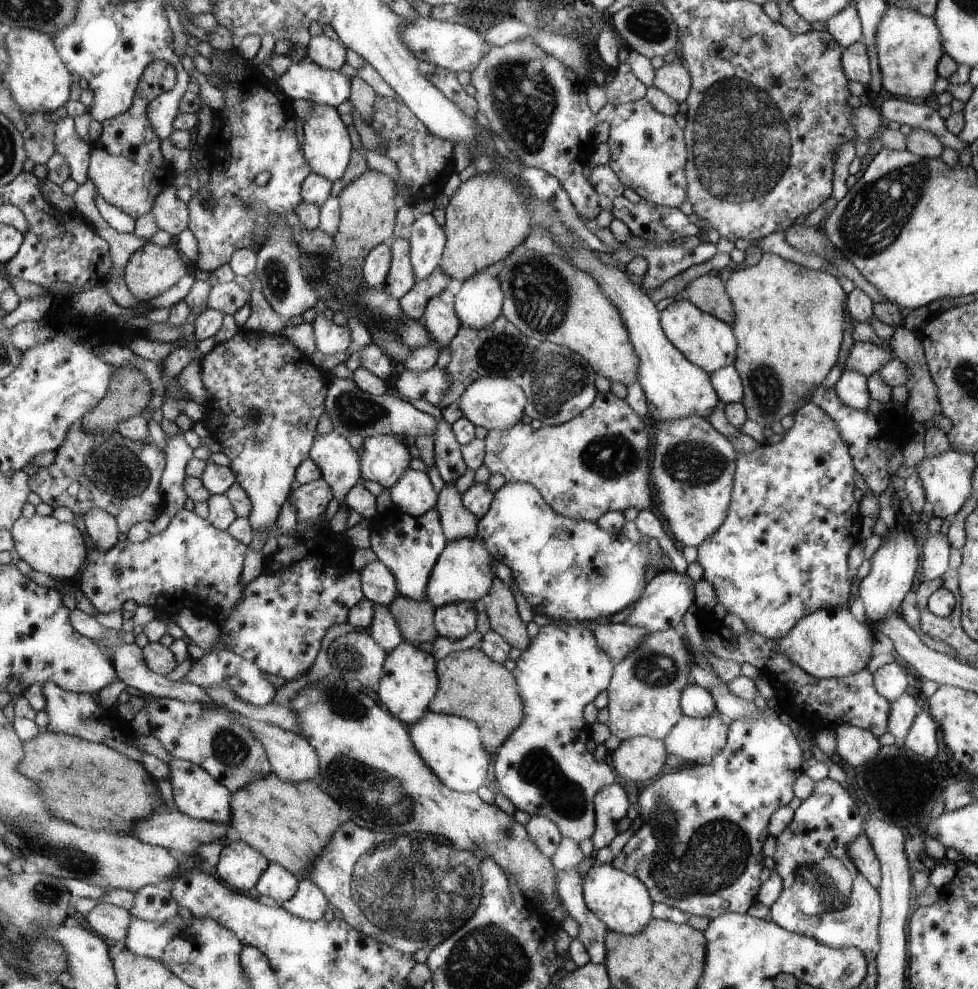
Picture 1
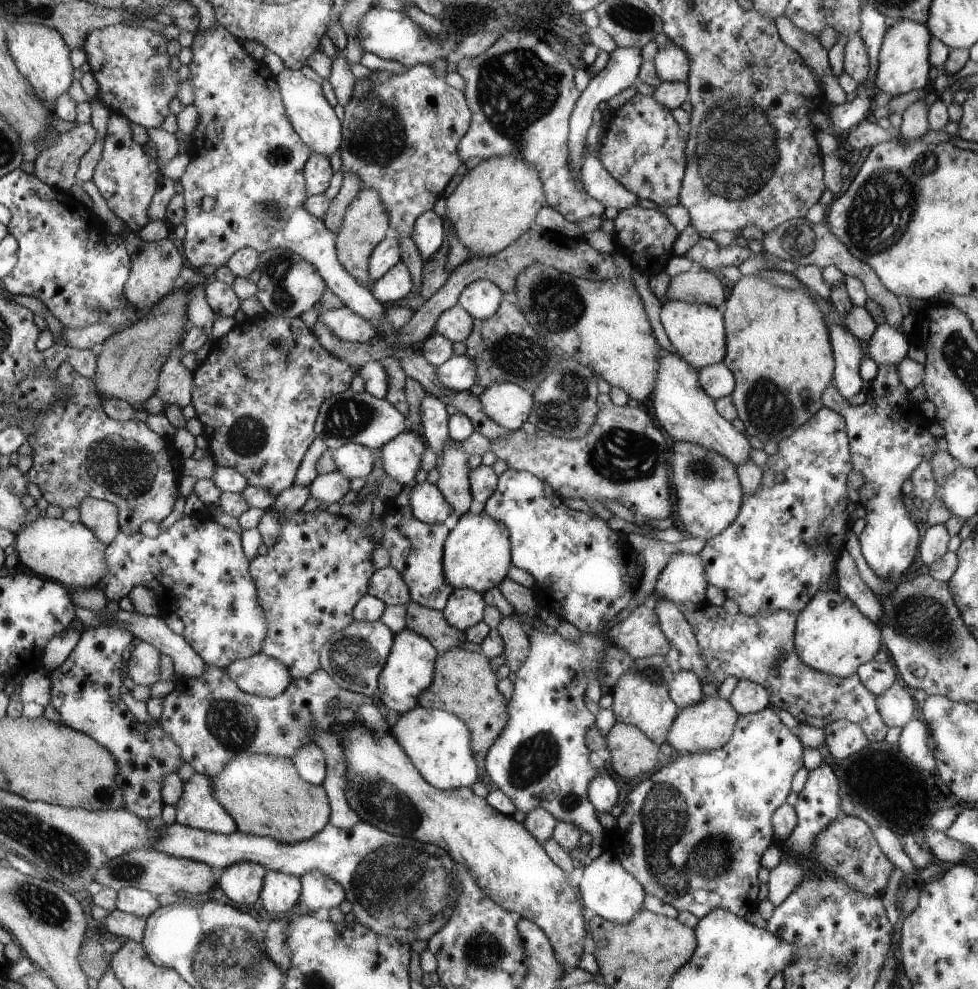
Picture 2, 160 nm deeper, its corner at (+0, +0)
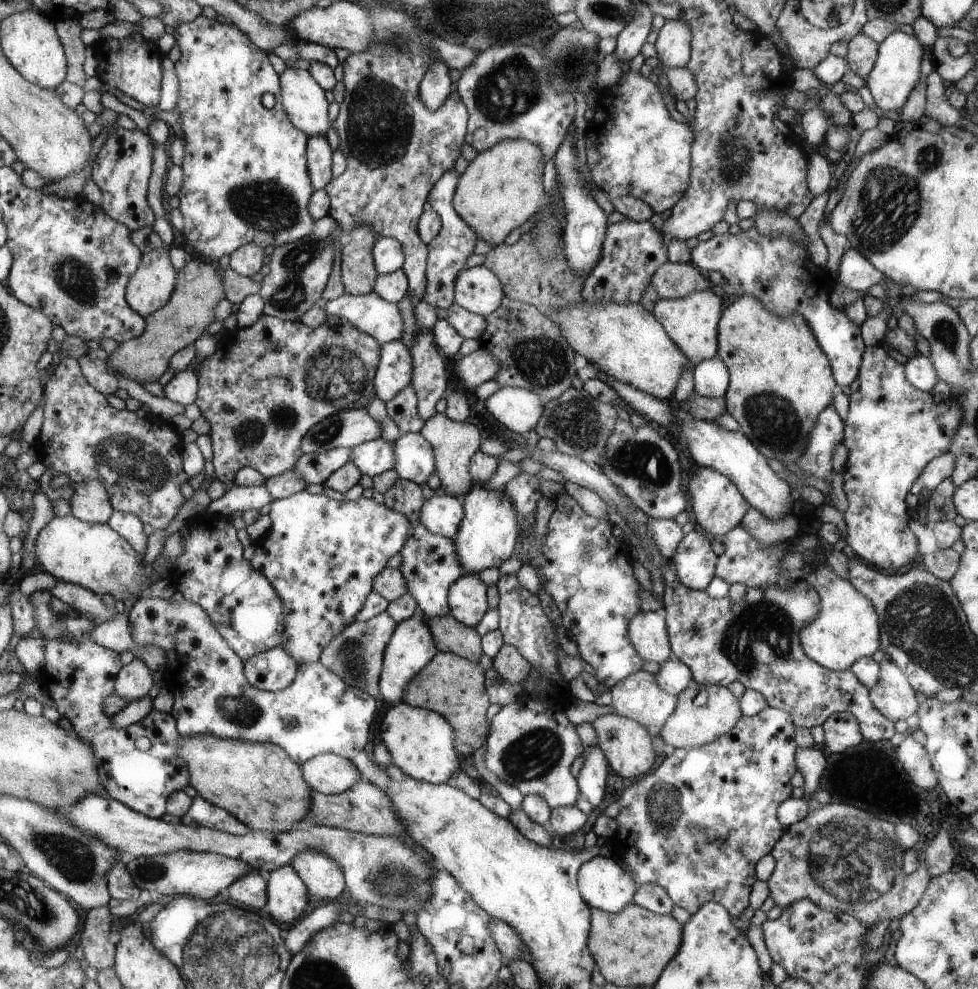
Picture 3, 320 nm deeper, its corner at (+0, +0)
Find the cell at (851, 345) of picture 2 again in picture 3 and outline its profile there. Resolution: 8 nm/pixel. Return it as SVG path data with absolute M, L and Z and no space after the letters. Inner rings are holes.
M756 227L737 234L713 235L707 241L700 241L691 250L691 263L703 272L718 272L724 281L725 294L739 297L752 295L761 300L775 315L801 314L806 318L821 349L832 363L834 378L841 390L847 391L858 376L860 362L864 361L864 342L861 328L842 308L834 308L828 300L824 286L835 284L826 267L816 266L804 243L798 243L793 234L762 234Z

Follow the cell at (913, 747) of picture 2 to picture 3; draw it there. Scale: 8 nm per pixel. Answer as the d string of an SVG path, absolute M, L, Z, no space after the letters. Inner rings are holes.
M909 735L901 740L896 752L897 759L916 786L924 790L932 790L939 783L937 772L933 769L924 745L914 741Z

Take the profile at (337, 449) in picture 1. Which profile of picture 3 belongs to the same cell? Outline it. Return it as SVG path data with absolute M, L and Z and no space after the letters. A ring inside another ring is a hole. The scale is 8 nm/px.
M380 437L354 446L350 452L350 462L358 466L362 474L368 474L371 477L388 472L396 465L394 441L388 442Z

